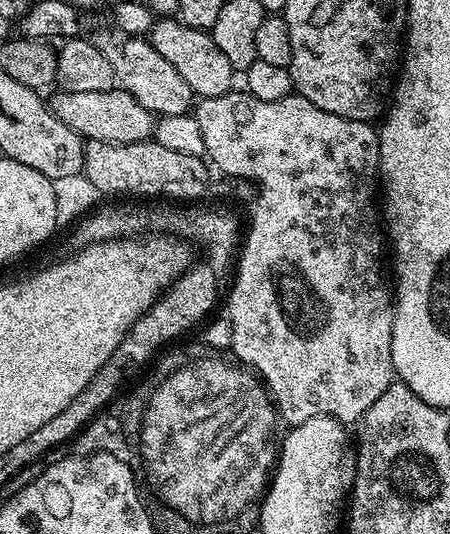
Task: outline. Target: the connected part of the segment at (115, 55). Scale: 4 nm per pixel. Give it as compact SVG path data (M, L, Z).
M113 34L97 36L96 42L104 57L108 57L108 65L112 65L115 84L121 90L136 97L136 101L140 101L140 105L144 105L144 109L151 111L155 117L184 115L195 106L196 96L188 81L184 81L184 77L180 77L180 73L172 69L172 64L164 61L160 53L156 53L149 38Z

